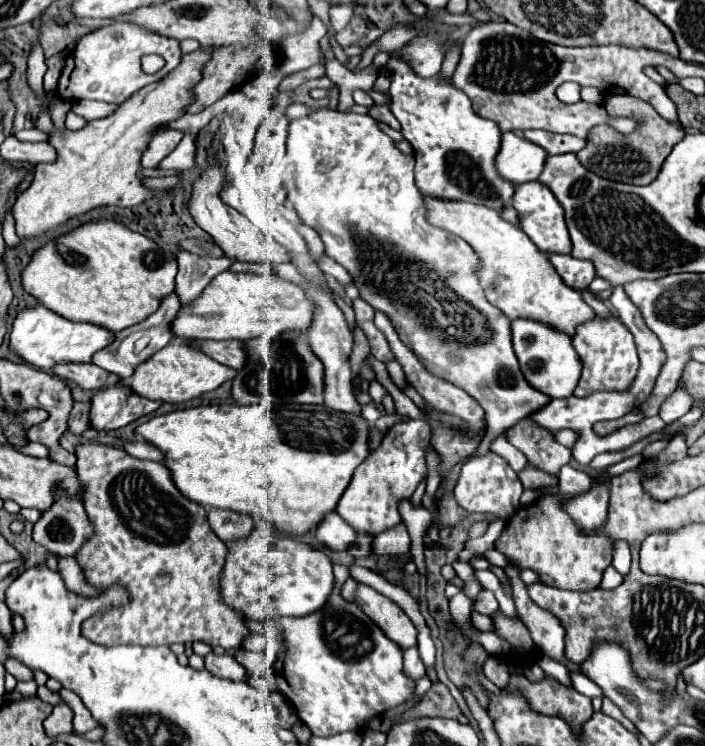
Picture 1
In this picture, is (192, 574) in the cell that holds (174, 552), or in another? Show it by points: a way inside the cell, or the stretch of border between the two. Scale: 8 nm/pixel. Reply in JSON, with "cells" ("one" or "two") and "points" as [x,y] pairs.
{"cells":"one","points":[[183,560]]}

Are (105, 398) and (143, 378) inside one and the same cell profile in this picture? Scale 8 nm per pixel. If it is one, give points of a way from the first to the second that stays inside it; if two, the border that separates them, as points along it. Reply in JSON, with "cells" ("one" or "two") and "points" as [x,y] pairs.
{"cells":"two","points":[[121,382],[124,383],[124,385],[130,387],[130,389],[135,394],[143,395],[148,399],[159,400],[159,402],[163,403]]}

